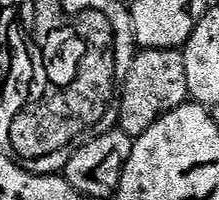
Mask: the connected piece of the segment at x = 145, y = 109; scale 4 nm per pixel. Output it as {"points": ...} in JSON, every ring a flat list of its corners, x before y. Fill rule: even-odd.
{"points":[[144,49,139,52,127,68,128,80,124,83,124,96,118,99,120,105,119,130,123,134,139,137,148,131,164,115,169,115,174,109,183,107,189,102,188,78,186,77,186,61,184,52,180,49]]}

